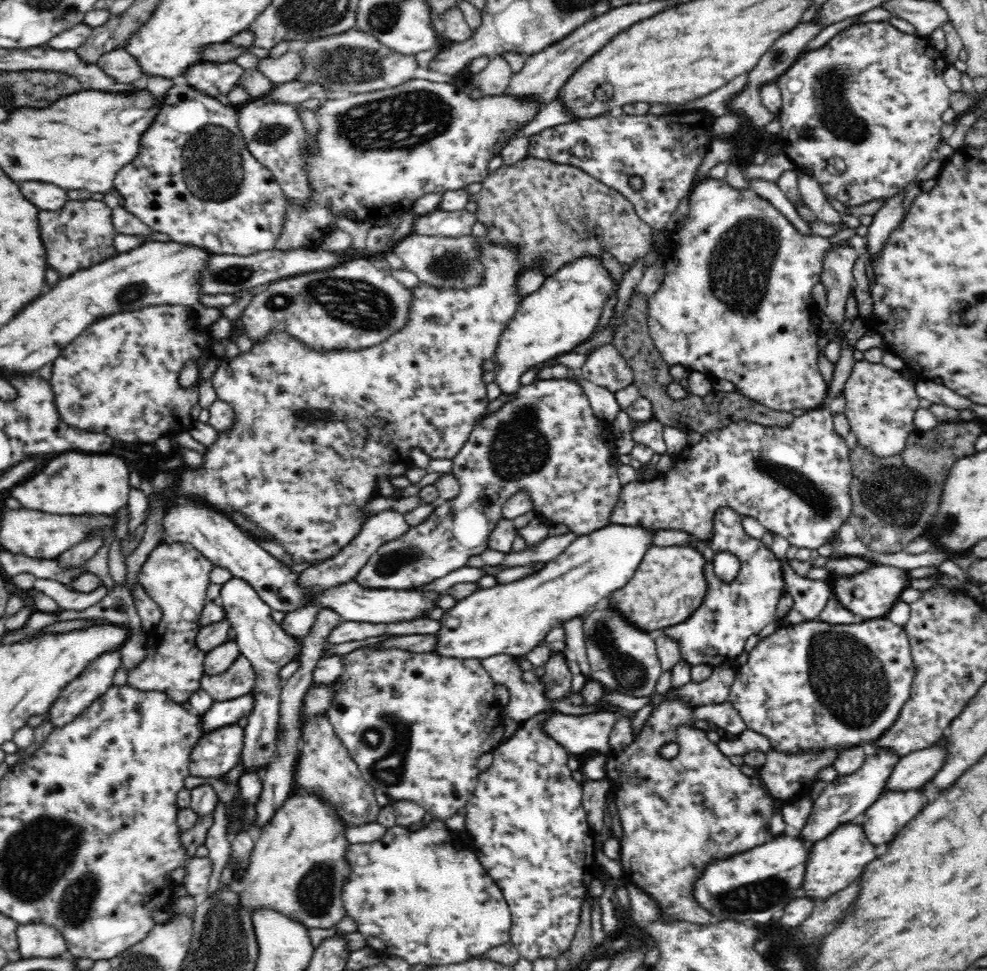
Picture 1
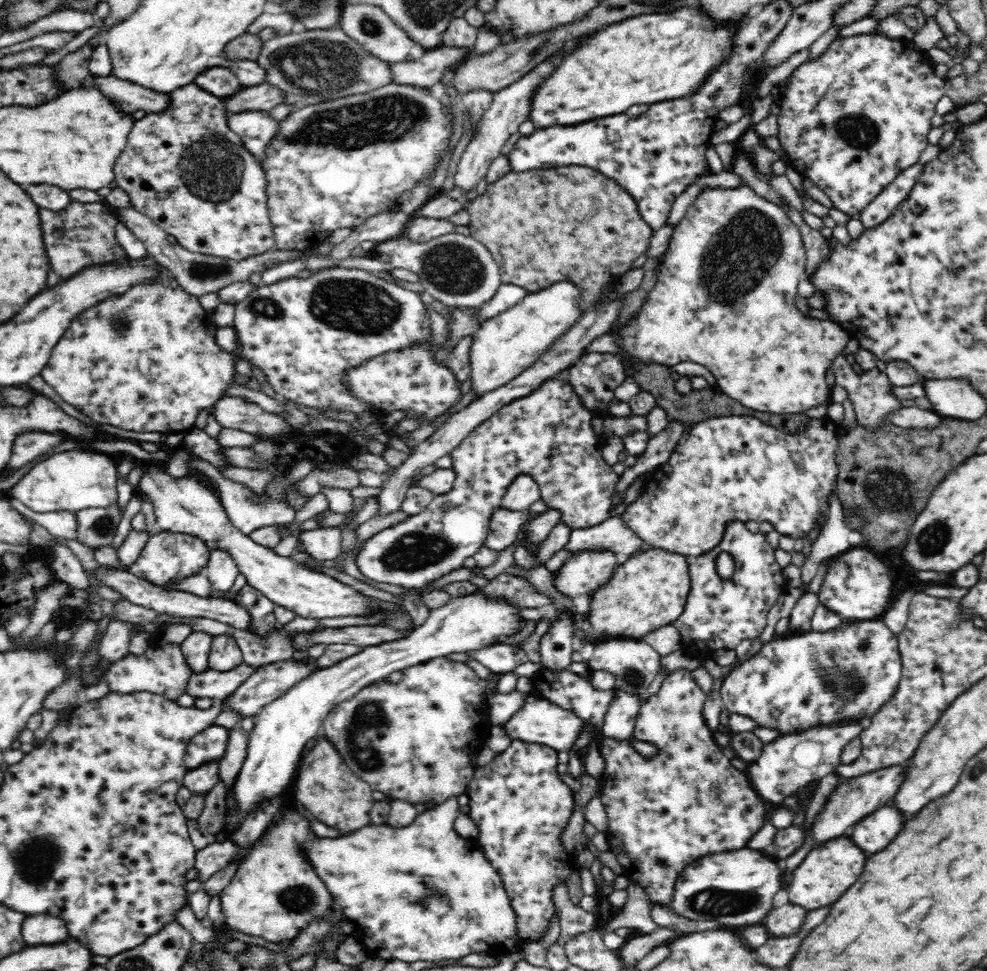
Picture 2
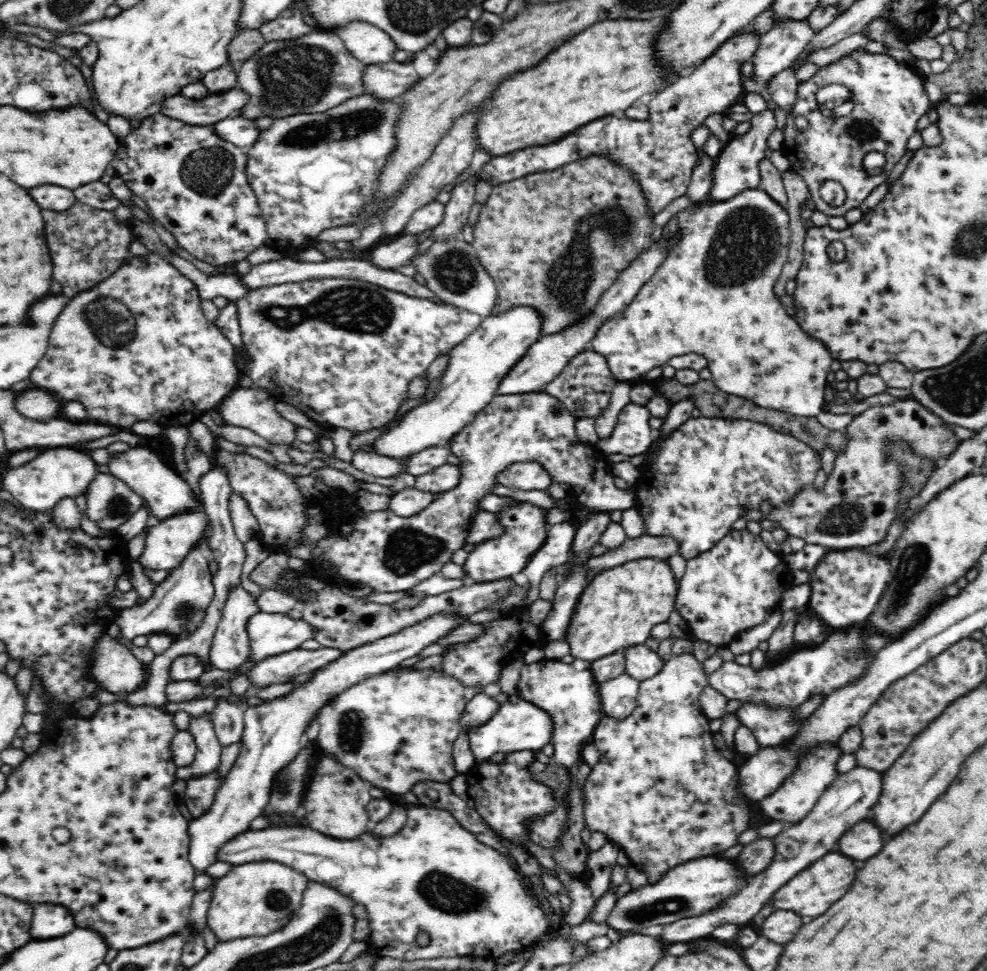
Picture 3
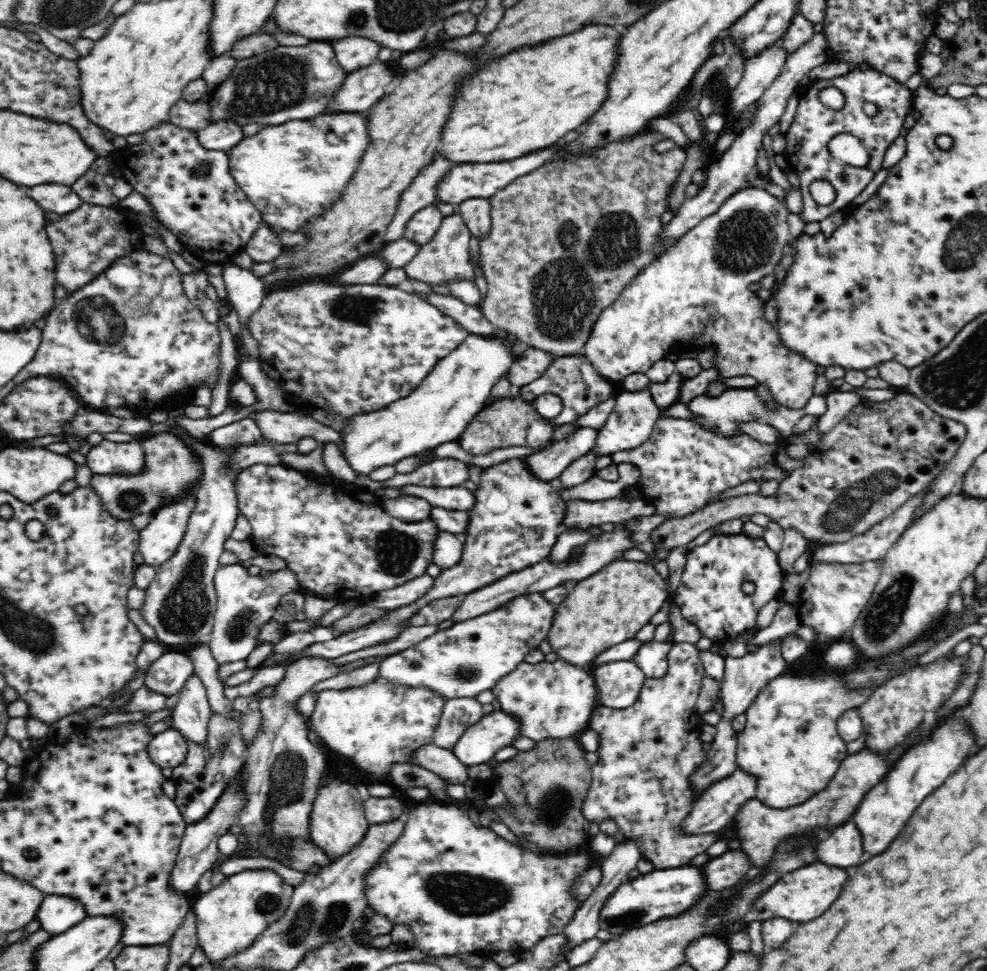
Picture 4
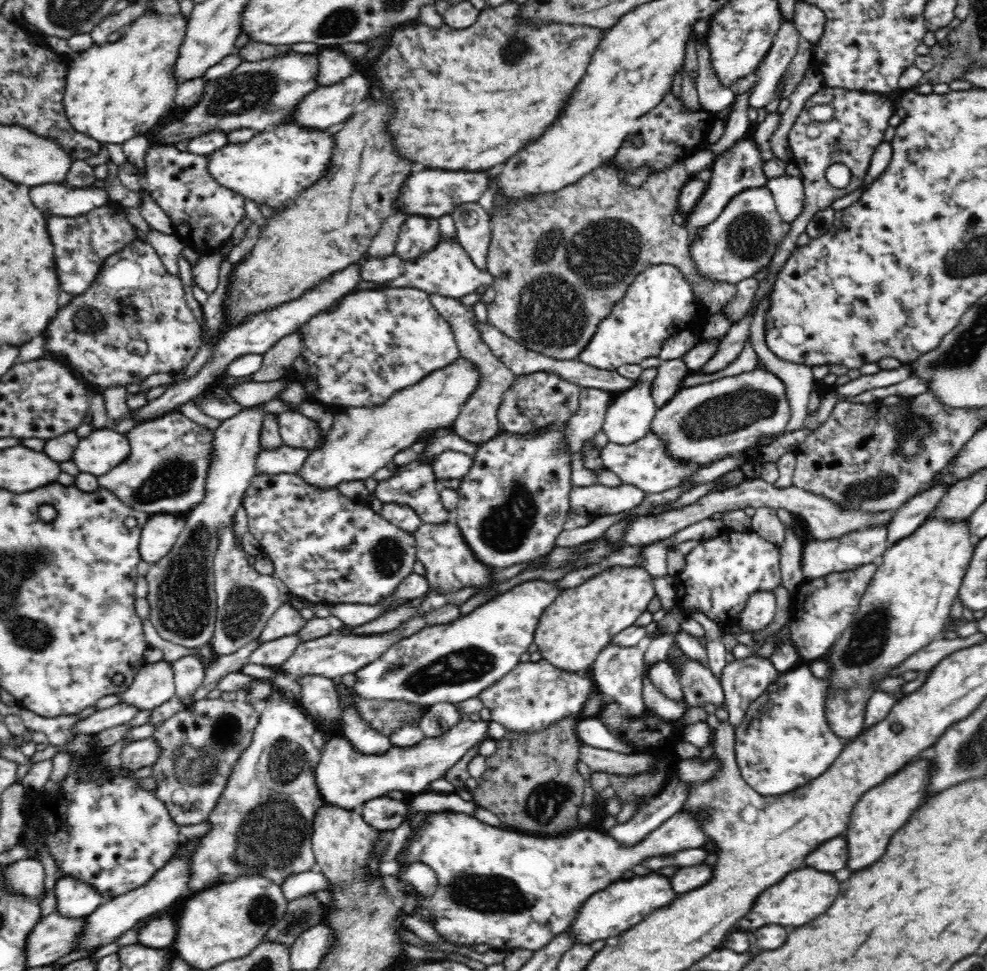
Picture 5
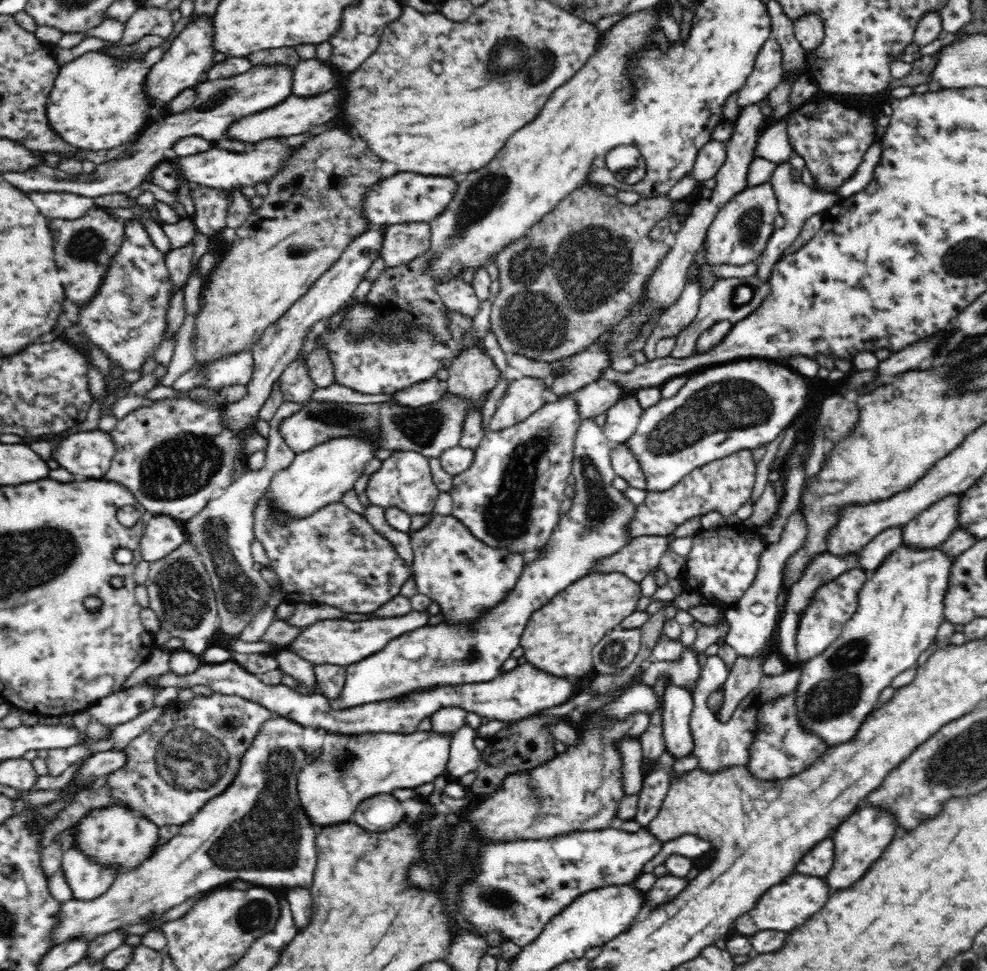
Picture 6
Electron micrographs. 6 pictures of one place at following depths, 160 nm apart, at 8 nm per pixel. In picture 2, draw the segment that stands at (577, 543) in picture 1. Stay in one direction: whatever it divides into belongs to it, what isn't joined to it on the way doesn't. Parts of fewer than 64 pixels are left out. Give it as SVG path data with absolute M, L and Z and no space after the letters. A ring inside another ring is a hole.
M574 550L553 573L552 587L570 600L578 596L592 598L600 587L611 581L622 560L623 557L611 550ZM470 594L450 599L444 606L431 609L426 622L403 639L369 646L352 658L338 662L324 670L317 670L290 688L284 696L274 700L254 716L256 726L251 734L247 755L234 790L238 808L235 814L225 815L223 832L230 835L230 826L241 825L250 810L261 801L271 800L283 790L290 789L303 754L306 742L318 738L323 731L328 713L342 702L353 698L362 688L387 678L398 670L426 663L449 654L469 653L502 643L506 637L521 633L530 620L522 617L521 606L505 598L490 598L487 594Z

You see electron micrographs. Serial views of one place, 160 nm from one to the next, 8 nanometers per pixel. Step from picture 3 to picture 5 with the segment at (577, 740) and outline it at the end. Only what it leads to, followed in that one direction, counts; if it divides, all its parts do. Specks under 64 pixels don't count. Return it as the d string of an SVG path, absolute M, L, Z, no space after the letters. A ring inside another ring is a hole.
M545 659L539 662L520 662L490 688L486 688L480 699L491 712L491 721L501 724L507 731L518 734L544 732L550 726L580 716L590 696L596 692L590 678L556 668Z

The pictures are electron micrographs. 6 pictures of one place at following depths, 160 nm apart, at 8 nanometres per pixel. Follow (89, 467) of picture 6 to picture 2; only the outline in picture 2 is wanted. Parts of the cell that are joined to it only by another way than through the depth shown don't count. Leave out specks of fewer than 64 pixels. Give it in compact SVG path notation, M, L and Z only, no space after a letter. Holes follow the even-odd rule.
M136 462L136 464L145 465L148 472L144 474L135 490L140 495L150 498L154 506L157 523L162 526L162 530L173 533L184 533L200 538L204 541L206 549L210 552L213 550L226 552L228 557L234 559L238 571L245 576L247 584L256 588L256 590L260 591L262 595L275 605L282 606L302 618L315 619L338 618L338 616L370 616L376 609L379 609L375 606L376 598L365 595L350 587L350 585L339 581L336 577L332 577L323 572L304 569L295 563L294 559L290 556L278 555L274 550L266 548L261 544L256 544L247 534L240 532L232 524L219 497L208 486L200 483L196 478L188 476L181 479L172 479L160 464L143 462Z

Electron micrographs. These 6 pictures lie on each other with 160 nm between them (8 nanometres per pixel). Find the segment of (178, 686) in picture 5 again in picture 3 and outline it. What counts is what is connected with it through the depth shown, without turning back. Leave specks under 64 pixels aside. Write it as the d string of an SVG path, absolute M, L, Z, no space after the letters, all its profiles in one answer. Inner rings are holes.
M208 715L198 720L191 720L189 732L194 735L194 741L197 744L195 759L188 766L180 766L176 770L177 778L186 782L216 771L221 763L223 749Z

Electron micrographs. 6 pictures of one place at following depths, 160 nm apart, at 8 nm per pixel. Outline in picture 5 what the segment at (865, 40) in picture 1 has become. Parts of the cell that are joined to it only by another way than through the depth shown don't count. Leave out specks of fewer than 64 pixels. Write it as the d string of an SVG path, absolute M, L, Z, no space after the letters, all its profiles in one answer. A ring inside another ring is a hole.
M825 85L805 102L805 107L799 112L788 134L788 146L792 149L793 162L800 169L803 180L804 210L790 223L789 232L783 236L773 260L766 269L766 276L759 281L758 290L750 304L750 311L738 323L734 323L727 334L718 341L718 348L714 352L714 356L700 368L699 374L708 375L718 372L730 366L738 358L745 343L749 340L752 318L756 316L758 307L764 306L764 300L769 300L769 296L776 286L778 273L784 268L786 262L790 261L792 254L795 254L798 240L800 240L799 236L806 232L806 227L812 222L812 218L822 210L833 208L836 200L852 194L854 190L864 185L874 150L885 141L884 133L890 126L888 120L896 112L894 105L894 101L890 99L888 93L832 88ZM816 104L830 104L834 110L833 118L829 121L816 121L812 118L810 108ZM836 163L842 163L851 170L852 182L846 188L835 188L826 179L826 169Z

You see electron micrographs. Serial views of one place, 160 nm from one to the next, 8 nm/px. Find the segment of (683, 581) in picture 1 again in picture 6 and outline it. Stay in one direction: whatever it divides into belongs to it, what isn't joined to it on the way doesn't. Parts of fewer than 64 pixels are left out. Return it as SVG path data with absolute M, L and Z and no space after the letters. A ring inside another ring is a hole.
M592 573L578 581L574 581L566 589L561 590L547 605L532 613L519 646L524 648L523 656L528 663L556 677L588 680L592 676L593 658L591 650L604 638L604 634L619 624L637 610L637 604L642 596L641 583L634 582L622 573Z

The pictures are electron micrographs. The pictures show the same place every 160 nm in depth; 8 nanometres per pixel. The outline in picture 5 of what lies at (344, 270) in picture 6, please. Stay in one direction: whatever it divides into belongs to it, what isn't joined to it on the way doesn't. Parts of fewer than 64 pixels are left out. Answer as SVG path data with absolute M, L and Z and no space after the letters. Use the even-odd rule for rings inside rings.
M260 405L244 409L240 414L223 420L213 432L212 462L204 482L204 498L200 504L184 514L185 526L172 550L150 565L146 574L149 620L158 634L186 648L209 645L215 633L217 594L215 593L214 559L221 530L233 526L244 490L255 476L256 458L260 454L260 432L264 420Z

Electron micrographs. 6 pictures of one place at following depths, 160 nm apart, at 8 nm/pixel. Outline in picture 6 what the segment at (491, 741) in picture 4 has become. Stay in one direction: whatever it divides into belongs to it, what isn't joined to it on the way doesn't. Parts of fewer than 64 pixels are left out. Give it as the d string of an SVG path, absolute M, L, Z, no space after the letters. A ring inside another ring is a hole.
M416 732L416 734L374 734L344 735L327 733L321 747L321 754L312 763L304 765L297 778L298 795L302 807L317 828L346 822L360 804L372 796L391 794L398 789L414 789L439 776L447 776L447 764L451 740L456 733Z

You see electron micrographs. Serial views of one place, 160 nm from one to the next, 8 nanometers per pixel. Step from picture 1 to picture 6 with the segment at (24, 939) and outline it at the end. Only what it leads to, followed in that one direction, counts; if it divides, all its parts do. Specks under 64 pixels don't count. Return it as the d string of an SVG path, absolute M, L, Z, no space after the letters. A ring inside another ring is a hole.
M73 845L63 853L61 870L72 890L72 899L77 901L93 901L101 897L107 893L117 877L116 871L90 862L90 859Z

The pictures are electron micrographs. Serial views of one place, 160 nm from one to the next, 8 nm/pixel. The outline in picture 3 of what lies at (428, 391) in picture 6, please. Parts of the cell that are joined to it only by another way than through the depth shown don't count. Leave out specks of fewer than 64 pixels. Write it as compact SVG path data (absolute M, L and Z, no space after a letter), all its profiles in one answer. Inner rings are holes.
M512 306L510 309L484 318L479 328L451 350L438 396L407 412L397 425L376 439L373 448L378 455L402 459L431 446L446 445L446 440L472 422L495 397L501 380L543 335L544 317L540 311L533 306Z

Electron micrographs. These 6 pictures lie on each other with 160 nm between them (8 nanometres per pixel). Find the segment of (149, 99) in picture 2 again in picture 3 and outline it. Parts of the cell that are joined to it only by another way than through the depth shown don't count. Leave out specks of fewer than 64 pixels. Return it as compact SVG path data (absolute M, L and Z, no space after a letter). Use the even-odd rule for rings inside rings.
M239 87L220 92L219 94L210 94L201 101L192 101L178 94L164 98L162 104L160 104L160 112L192 126L215 125L225 118L238 114L238 110L242 110L243 106L246 106L250 99L250 95Z

